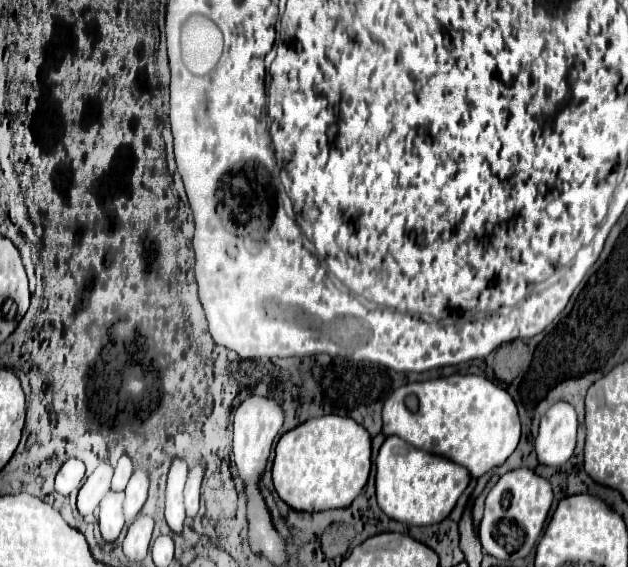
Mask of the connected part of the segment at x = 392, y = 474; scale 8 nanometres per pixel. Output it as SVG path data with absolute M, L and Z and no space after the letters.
M389 436L377 456L377 502L381 510L399 522L411 526L429 526L445 520L467 488L471 474L457 462L413 448L399 436Z

